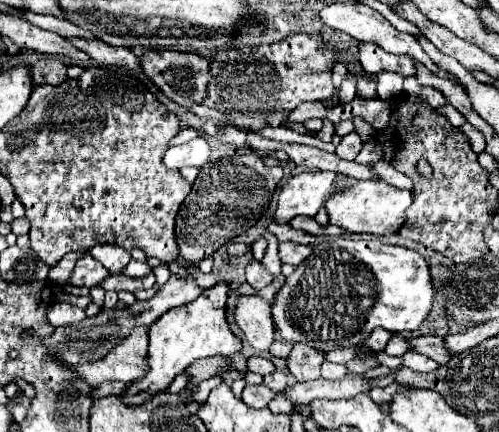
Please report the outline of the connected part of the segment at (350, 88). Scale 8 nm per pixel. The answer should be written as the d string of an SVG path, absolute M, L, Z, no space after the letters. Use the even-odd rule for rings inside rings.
M352 76L345 79L339 91L339 103L348 104L352 102L356 96L356 77Z

